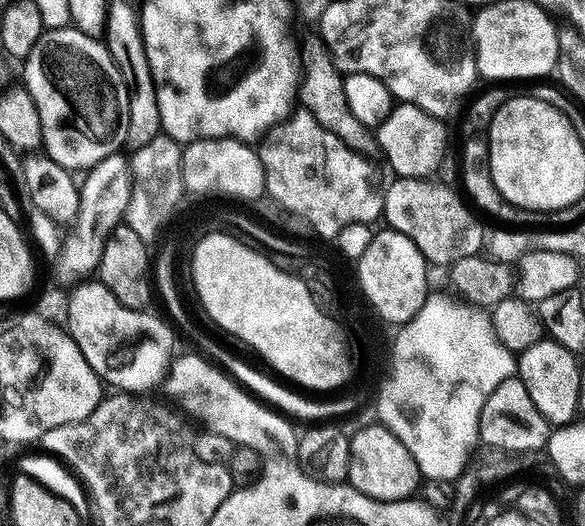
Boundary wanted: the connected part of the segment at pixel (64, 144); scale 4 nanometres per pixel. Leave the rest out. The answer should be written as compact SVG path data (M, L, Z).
M45 34L40 37L40 43L34 46L34 50L30 50L30 54L23 57L24 64L24 88L28 91L31 107L36 108L38 114L38 122L41 123L41 138L43 151L50 158L54 158L54 162L58 162L58 166L69 170L87 170L93 168L98 162L102 162L102 158L107 156L115 156L124 148L124 139L126 138L126 122L130 122L130 106L128 105L128 91L126 90L126 82L122 82L122 74L118 70L118 66L114 66L114 58L110 58L108 53L108 45L101 42L97 37L85 36L83 34L71 34L72 36L64 36L68 34Z

